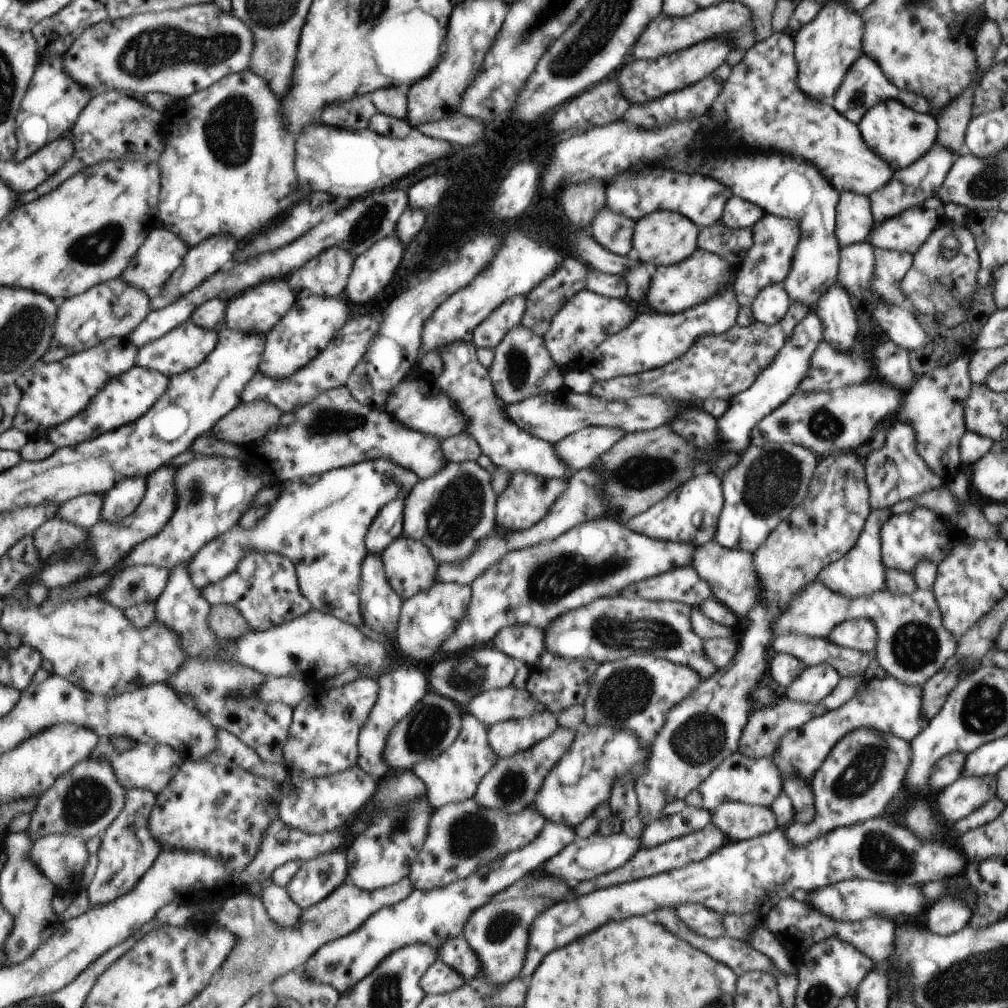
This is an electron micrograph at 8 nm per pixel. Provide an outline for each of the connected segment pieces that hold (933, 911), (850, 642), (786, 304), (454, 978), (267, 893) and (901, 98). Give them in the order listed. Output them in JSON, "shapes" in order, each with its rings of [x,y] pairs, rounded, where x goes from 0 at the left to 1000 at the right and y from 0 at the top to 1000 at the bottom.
{"shapes":[[[[938,887],[930,895],[926,895],[926,899],[922,901],[920,921],[924,925],[930,925],[931,928],[942,928],[953,923],[959,917],[961,909],[963,909],[963,905],[957,894],[951,890],[945,891],[945,889]]],[[[858,614],[839,615],[827,623],[820,635],[833,642],[864,648],[870,641],[870,624]]],[[[769,281],[757,285],[743,305],[749,318],[763,323],[776,317],[784,306],[784,301],[776,281]]],[[[434,950],[417,971],[422,987],[435,987],[450,983],[461,974],[459,968]]],[[[272,877],[261,883],[260,892],[271,913],[283,921],[293,921],[299,915],[302,902],[289,891],[285,879]]],[[[855,54],[850,60],[847,60],[847,63],[840,69],[836,82],[828,91],[828,95],[822,99],[822,102],[831,112],[850,124],[862,106],[871,101],[884,98],[892,100],[895,104],[899,104],[900,107],[907,109],[909,112],[924,112],[922,103],[919,102],[919,99],[914,94],[888,87],[876,75],[870,63],[867,63],[861,56]]]]}

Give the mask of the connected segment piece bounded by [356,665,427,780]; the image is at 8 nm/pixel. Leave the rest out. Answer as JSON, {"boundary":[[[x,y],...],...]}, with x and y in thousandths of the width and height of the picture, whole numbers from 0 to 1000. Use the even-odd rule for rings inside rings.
{"boundary":[[[402,660],[388,664],[382,670],[374,673],[375,688],[372,698],[368,701],[363,715],[356,723],[354,733],[354,760],[374,774],[384,766],[384,757],[381,757],[380,743],[388,722],[396,716],[423,688],[424,675],[420,667],[413,662]]]}

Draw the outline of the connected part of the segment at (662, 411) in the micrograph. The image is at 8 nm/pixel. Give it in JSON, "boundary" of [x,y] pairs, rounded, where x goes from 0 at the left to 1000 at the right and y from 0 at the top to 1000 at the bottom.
{"boundary":[[[561,383],[546,392],[531,392],[517,399],[501,402],[500,412],[511,420],[516,426],[523,428],[527,433],[534,434],[551,441],[560,433],[576,427],[580,424],[610,424],[619,430],[630,428],[643,428],[665,419],[679,407],[697,407],[702,412],[712,416],[722,407],[723,395],[697,395],[697,397],[684,396],[673,398],[656,392],[631,393],[626,397],[605,398],[602,396],[587,394],[584,390],[572,391],[563,387]]]}

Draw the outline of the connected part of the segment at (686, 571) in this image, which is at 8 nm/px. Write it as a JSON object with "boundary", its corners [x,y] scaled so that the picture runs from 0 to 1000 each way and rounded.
{"boundary":[[[682,561],[626,578],[624,582],[617,583],[614,591],[647,596],[674,596],[691,603],[693,598],[707,591],[707,585],[699,573],[692,571],[690,564]]]}

